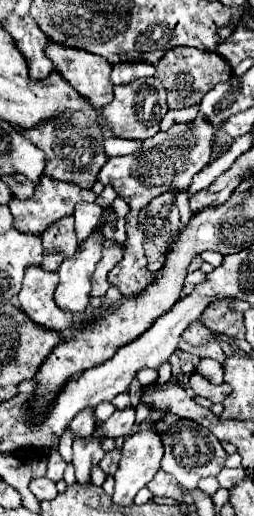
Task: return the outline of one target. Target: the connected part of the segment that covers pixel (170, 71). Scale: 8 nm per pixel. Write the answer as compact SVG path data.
M177 46L173 50L167 50L167 54L155 64L155 68L157 68L155 76L167 90L169 108L187 108L199 104L205 92L209 92L215 84L227 82L231 78L231 66L219 54L201 52L189 46Z

